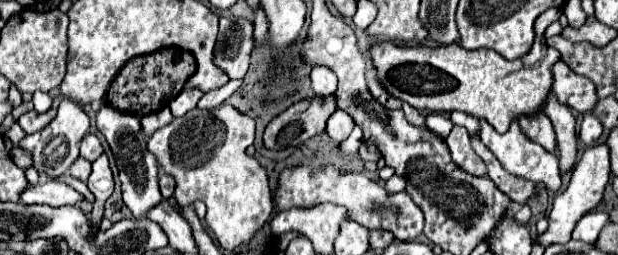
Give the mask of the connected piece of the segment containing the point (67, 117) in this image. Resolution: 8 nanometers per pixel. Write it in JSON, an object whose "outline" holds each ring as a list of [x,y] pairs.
{"outline":[[[62,99],[60,107],[58,107],[58,115],[42,131],[38,131],[34,135],[26,135],[20,141],[20,147],[28,149],[32,153],[34,167],[40,173],[58,177],[58,175],[66,173],[68,167],[78,159],[78,147],[80,147],[80,141],[86,135],[88,127],[90,127],[90,121],[88,121],[88,115],[84,113],[84,109],[72,99]]]}

